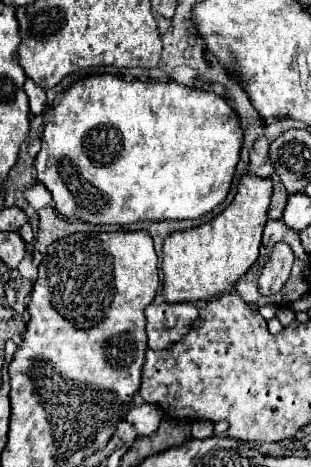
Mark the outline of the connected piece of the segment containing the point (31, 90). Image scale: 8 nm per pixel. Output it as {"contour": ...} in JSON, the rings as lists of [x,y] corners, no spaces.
{"contour":[[[26,79],[24,83],[24,91],[30,99],[30,113],[38,115],[44,111],[44,103],[46,103],[46,91],[42,87],[38,87],[32,79]]]}

